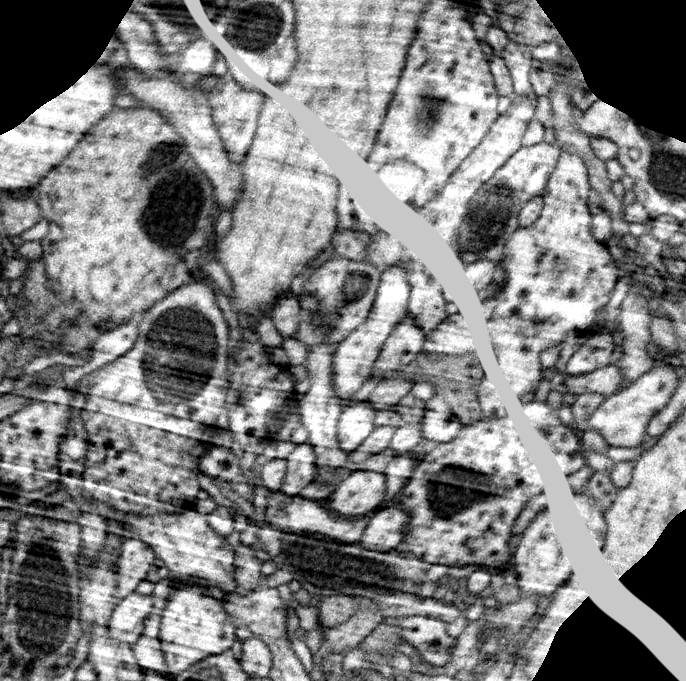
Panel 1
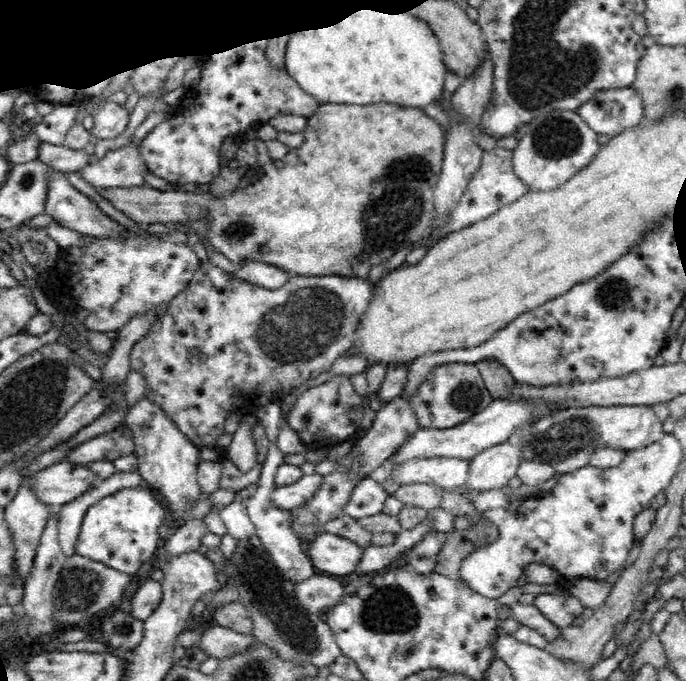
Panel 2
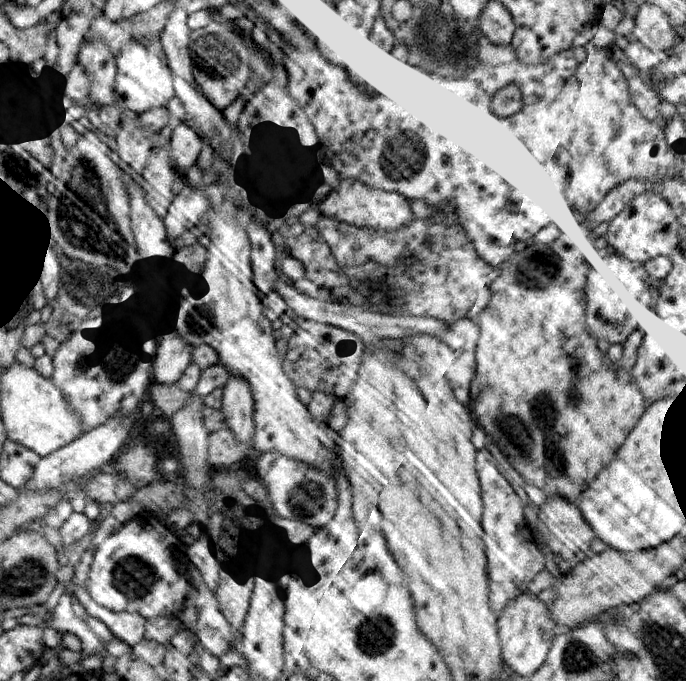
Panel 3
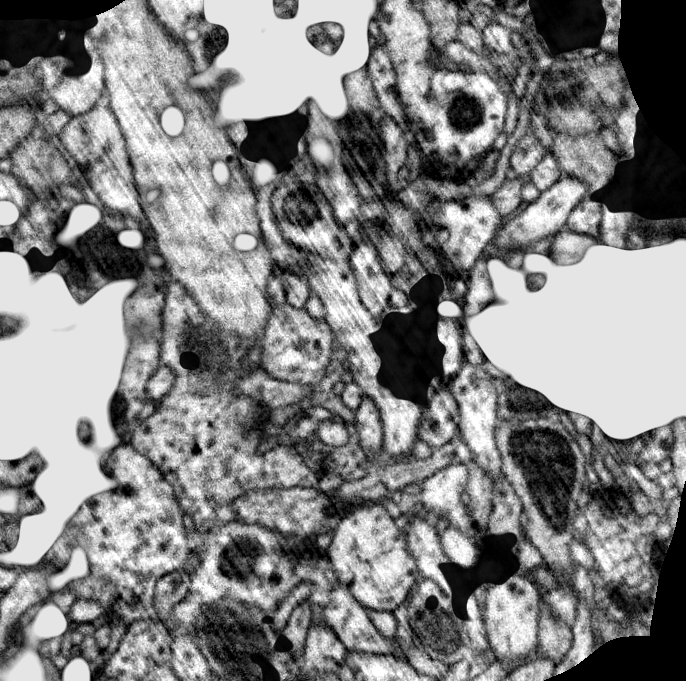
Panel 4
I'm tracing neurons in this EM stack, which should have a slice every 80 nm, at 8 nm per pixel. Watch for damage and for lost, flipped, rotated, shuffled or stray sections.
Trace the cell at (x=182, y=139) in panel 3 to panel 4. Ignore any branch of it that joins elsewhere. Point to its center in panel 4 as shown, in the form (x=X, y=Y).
(x=462, y=553)

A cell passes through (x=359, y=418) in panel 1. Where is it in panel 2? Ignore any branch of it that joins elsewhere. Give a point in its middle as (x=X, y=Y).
(x=367, y=499)

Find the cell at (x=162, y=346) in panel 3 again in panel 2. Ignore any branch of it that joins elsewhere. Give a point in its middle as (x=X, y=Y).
(x=333, y=557)

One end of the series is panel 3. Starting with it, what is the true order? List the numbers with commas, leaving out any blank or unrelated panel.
3, 4, 2, 1

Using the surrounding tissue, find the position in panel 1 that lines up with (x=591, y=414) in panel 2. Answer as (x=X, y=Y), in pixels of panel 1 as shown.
(x=488, y=190)

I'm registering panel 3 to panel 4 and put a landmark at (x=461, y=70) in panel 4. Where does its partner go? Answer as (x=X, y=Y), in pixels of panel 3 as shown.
(x=134, y=616)

